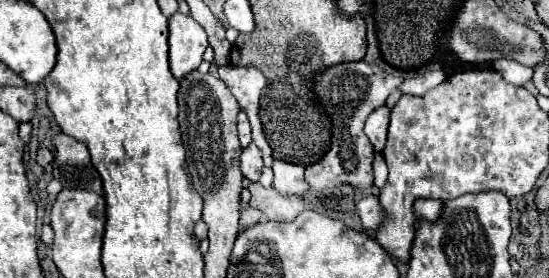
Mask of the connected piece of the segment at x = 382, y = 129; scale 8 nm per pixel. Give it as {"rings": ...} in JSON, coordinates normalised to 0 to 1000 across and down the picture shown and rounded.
{"rings":[[[703,378],[689,385],[681,406],[670,414],[663,478],[670,486],[674,514],[681,522],[685,550],[696,550],[703,522],[703,486],[707,486],[707,442],[710,442],[710,392]]]}

